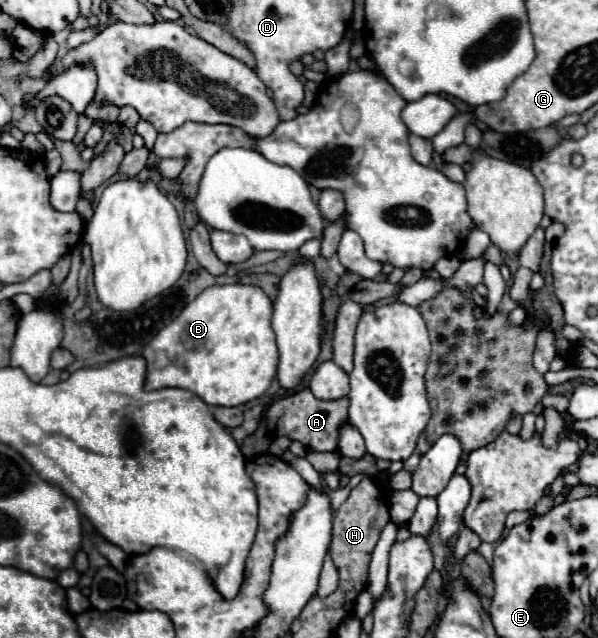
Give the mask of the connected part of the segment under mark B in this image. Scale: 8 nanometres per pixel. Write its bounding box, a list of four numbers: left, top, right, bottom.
[142,283,278,407]

